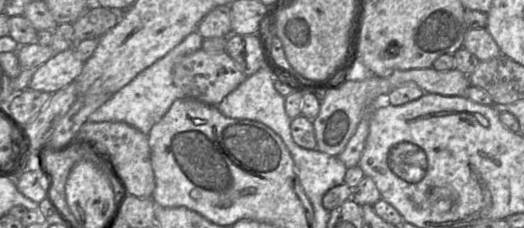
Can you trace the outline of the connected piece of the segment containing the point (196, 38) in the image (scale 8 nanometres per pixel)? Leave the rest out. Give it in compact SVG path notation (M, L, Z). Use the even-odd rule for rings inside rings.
M197 30L191 32L164 57L140 72L130 83L90 114L88 121L125 122L148 135L152 127L168 112L174 101L184 97L183 93L173 82L174 65L184 55L202 49L203 40L204 38Z

